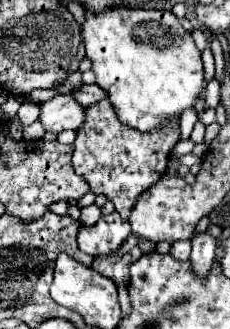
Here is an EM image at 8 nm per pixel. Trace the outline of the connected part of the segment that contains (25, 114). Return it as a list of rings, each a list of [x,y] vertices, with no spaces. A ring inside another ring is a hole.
[[[23,102],[18,109],[18,117],[24,126],[32,124],[38,120],[38,114],[40,114],[40,106],[38,104],[32,104],[29,102]]]

